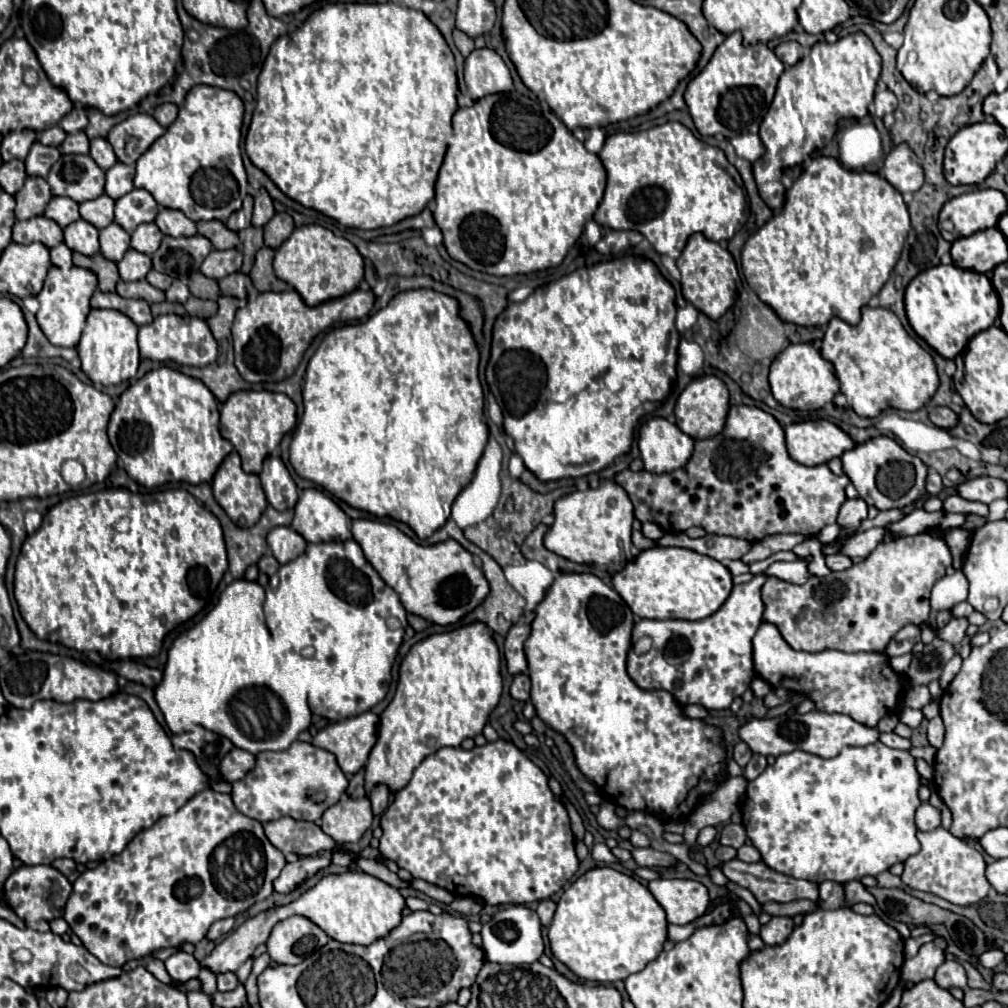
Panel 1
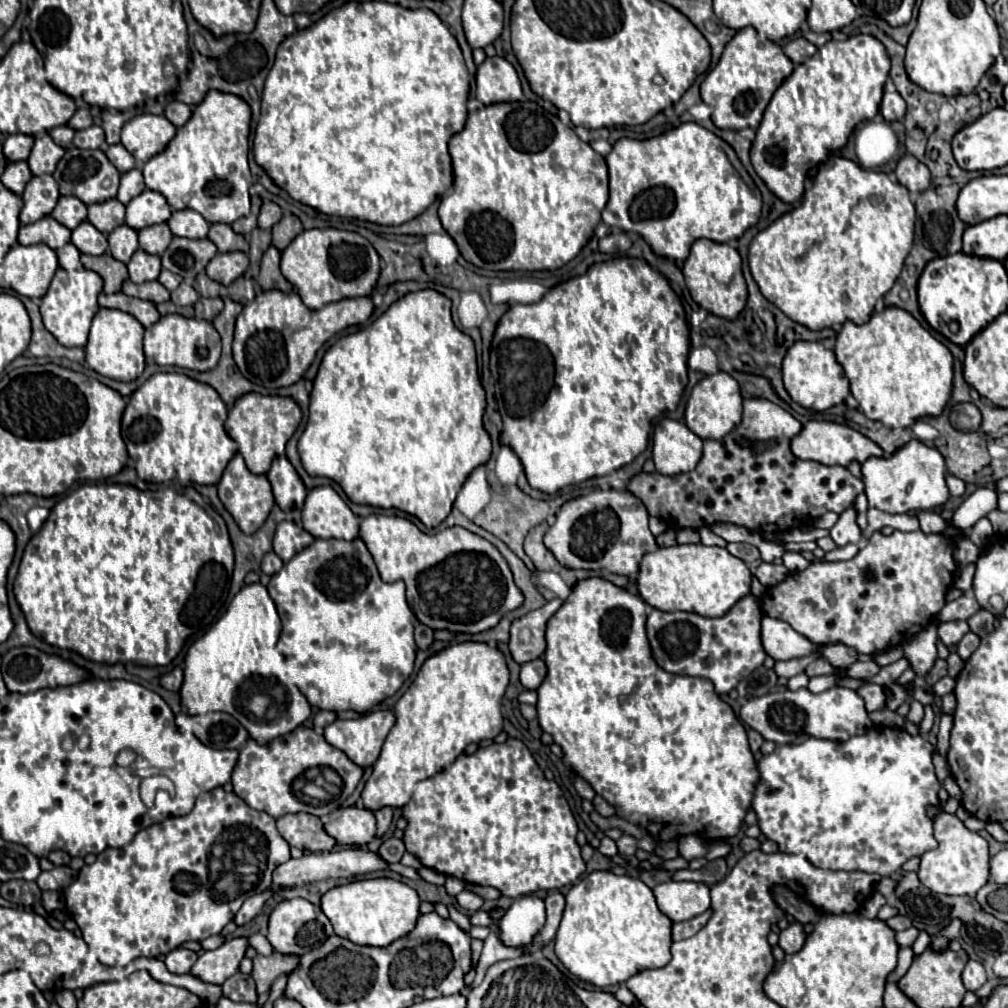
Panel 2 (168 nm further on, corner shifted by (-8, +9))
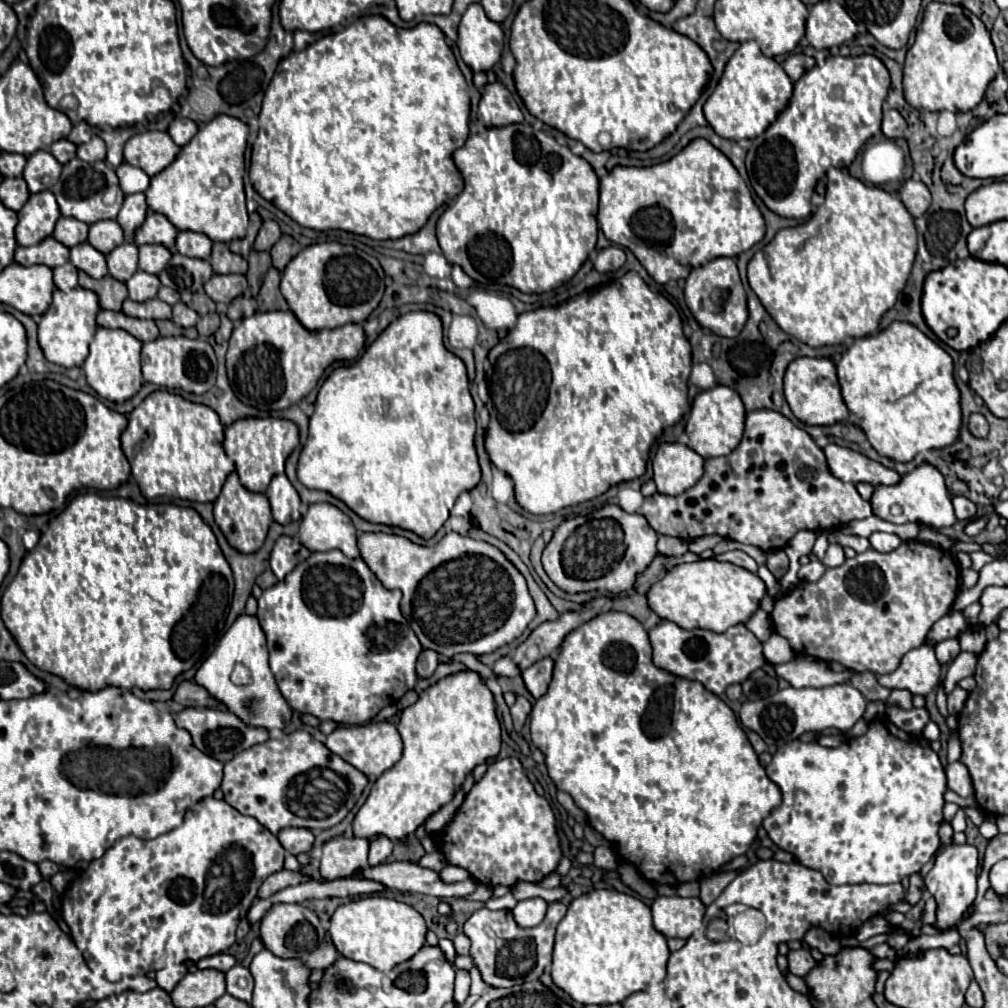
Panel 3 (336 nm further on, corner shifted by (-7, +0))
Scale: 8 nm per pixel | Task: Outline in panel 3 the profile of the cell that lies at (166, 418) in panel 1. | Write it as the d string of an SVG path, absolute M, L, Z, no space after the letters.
M158 390L144 398L128 416L128 428L122 434L122 450L146 498L174 496L190 502L214 502L226 476L234 472L234 462L228 460L222 440L224 426L212 408Z

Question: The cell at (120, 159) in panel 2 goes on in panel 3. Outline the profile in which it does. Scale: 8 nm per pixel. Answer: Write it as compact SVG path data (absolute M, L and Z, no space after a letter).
M128 162L120 164L116 168L116 174L120 178L120 188L124 194L138 194L138 192L146 192L148 184L150 184L150 178L144 170L136 168L136 166L130 166Z

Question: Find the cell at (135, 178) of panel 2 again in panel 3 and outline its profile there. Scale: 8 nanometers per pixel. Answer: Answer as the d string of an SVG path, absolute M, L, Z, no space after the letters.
M130 194L124 200L124 206L116 218L116 222L120 224L120 228L124 230L126 242L134 244L134 234L136 230L144 224L148 214L148 206L146 206L146 196L144 194Z

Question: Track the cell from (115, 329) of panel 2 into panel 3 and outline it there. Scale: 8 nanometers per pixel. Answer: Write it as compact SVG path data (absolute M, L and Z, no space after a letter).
M98 328L94 340L90 342L90 354L82 364L86 382L90 384L90 388L94 388L100 398L110 402L130 400L142 386L140 348L142 348L142 342L136 340L132 334L128 334L126 330Z

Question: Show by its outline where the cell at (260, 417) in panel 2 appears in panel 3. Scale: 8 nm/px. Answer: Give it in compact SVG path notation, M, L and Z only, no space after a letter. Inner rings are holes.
M242 418L226 428L224 452L236 464L240 482L250 492L266 492L272 476L284 472L284 462L292 450L298 446L298 428L290 420L280 418ZM280 448L280 456L278 456Z

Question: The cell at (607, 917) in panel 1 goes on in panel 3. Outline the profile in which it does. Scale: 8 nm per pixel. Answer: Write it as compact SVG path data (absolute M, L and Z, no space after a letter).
M592 890L572 900L556 930L552 980L580 1004L610 1006L666 978L666 938L652 926L650 908L616 890Z

